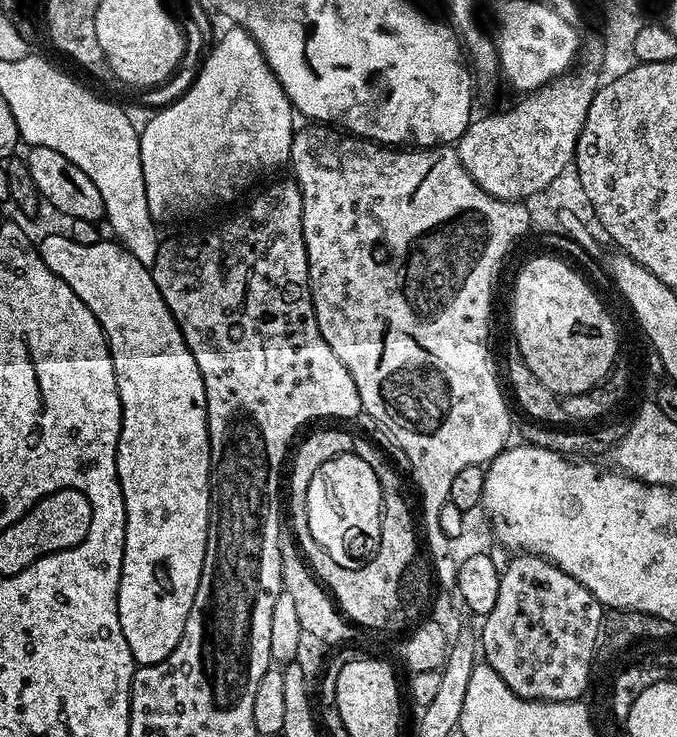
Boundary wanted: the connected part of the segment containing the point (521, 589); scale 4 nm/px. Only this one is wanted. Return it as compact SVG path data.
M516 554L511 558L513 560L503 565L500 574L498 602L494 602L494 610L483 617L484 629L481 627L478 632L483 663L489 664L494 674L524 700L570 702L581 699L592 676L592 659L598 653L600 623L604 621L606 609L582 582L570 578L557 564L531 554Z

